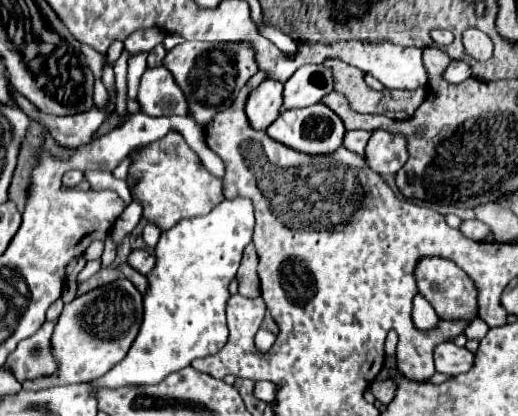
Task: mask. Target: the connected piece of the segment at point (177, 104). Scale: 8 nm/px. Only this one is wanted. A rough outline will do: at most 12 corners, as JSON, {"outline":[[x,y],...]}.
{"outline":[[163,65],[141,75],[137,101],[151,117],[187,115]]}

